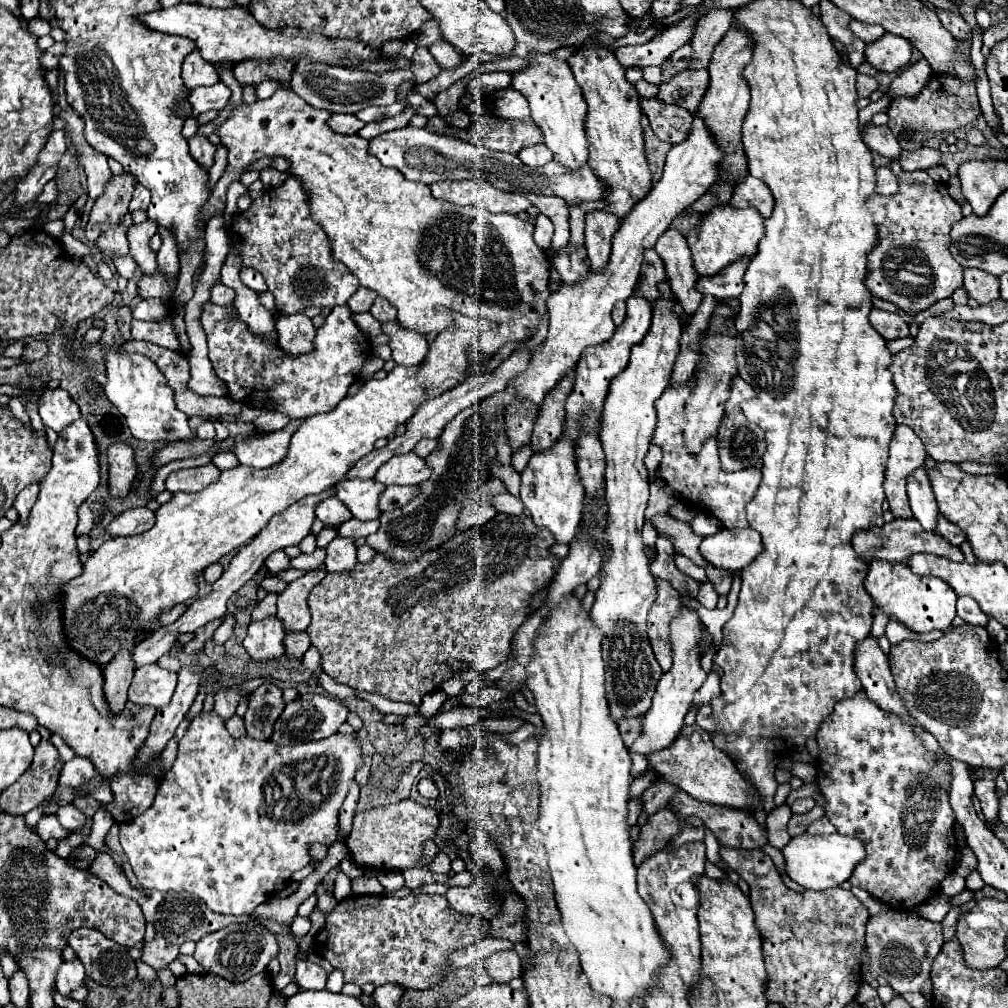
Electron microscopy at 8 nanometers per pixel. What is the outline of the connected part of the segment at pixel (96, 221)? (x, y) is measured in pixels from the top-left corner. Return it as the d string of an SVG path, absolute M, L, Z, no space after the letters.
M127 172L123 176L115 176L111 184L107 184L107 192L95 202L85 228L85 236L89 242L95 242L107 228L117 226L129 212L129 200L135 182L137 180Z

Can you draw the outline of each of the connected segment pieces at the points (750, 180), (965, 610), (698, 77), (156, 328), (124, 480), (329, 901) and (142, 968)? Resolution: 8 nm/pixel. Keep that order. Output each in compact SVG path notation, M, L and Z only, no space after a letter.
M747 174L747 176L743 178L743 182L739 182L739 184L735 186L731 204L733 204L735 208L753 206L753 208L759 210L759 214L761 214L763 218L769 218L771 212L773 212L773 196L771 196L771 190L767 188L765 182L753 178L751 174Z
M961 596L957 600L957 616L963 618L967 624L975 624L975 626L987 624L987 616L971 596Z
M685 70L673 76L669 82L659 86L657 98L667 104L677 104L695 112L707 92L709 86L709 70Z
M171 316L163 322L141 322L141 320L133 320L131 322L131 334L135 340L147 340L151 344L169 348L169 350L181 350L179 340L173 332L171 326Z
M115 444L109 448L109 488L115 498L123 498L137 474L133 462L133 450L127 444Z
M321 883L318 884L315 893L318 896L318 901L315 910L320 910L326 914L331 912L331 910L333 910L333 908L337 904L337 901L334 896L327 894Z
M137 960L137 970L139 970L139 980L145 984L151 984L157 980L157 972L151 970L149 966L145 966L141 960Z

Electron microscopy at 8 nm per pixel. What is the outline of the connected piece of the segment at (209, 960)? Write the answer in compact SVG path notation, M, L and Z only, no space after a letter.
M249 922L249 924L231 924L219 932L213 932L211 936L203 936L197 942L195 960L205 968L205 972L227 978L231 982L243 982L251 976L263 972L273 956L277 956L277 938L271 930L267 930L261 922Z

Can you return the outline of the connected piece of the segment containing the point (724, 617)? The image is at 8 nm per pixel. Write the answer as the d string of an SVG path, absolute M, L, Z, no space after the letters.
M737 572L737 574L733 576L733 586L731 586L731 592L729 592L729 604L727 604L727 608L723 608L723 610L719 610L719 608L707 610L697 599L682 596L684 605L694 609L697 614L699 614L701 622L703 622L703 624L707 626L707 630L711 632L711 636L713 636L713 650L719 648L719 644L721 644L721 640L723 640L723 626L725 626L725 622L733 616L733 610L735 610L735 606L737 606L739 586L741 586L741 576L739 576L739 572Z

